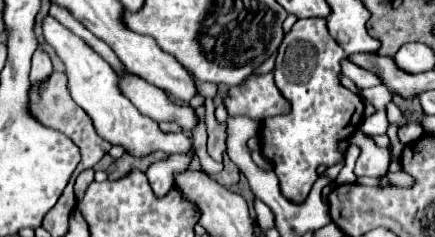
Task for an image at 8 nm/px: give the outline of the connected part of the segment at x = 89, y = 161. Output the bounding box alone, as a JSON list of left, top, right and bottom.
[30,72,112,172]

